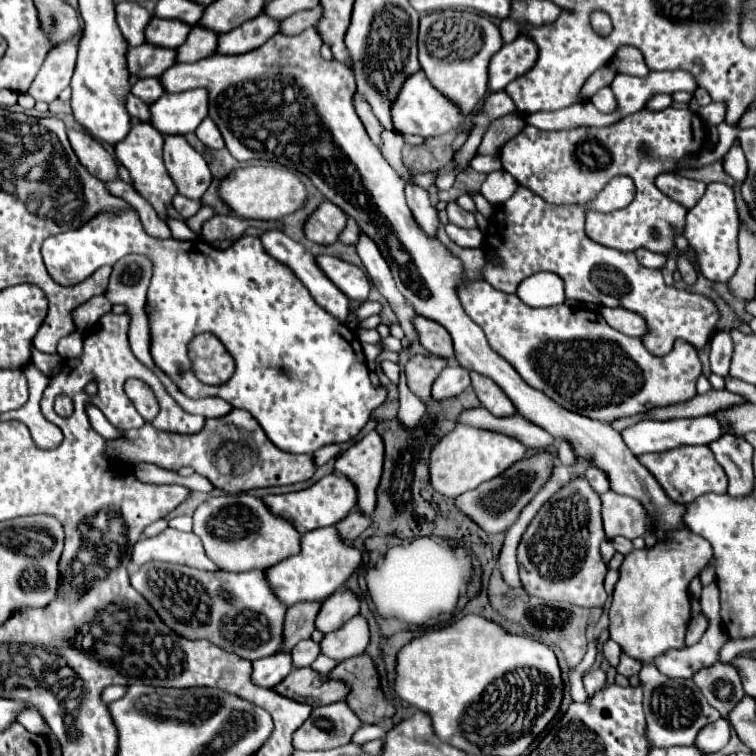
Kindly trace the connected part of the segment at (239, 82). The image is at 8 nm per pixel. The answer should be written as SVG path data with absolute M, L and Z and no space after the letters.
M309 28L297 36L275 34L263 46L247 54L239 54L239 56L213 54L209 58L203 58L201 62L173 64L169 70L165 70L165 74L161 74L161 82L165 84L167 92L185 92L189 88L205 88L209 92L209 116L215 120L217 128L221 130L225 146L235 160L239 162L269 160L269 162L279 162L291 170L299 170L301 174L305 174L327 200L339 206L345 214L353 216L359 228L369 238L373 238L373 242L377 244L377 248L381 250L383 258L387 260L393 272L393 280L397 288L401 290L401 294L405 294L407 302L417 310L419 316L439 322L451 334L453 346L455 346L455 358L459 360L463 368L475 370L491 378L509 396L509 400L515 404L521 416L525 416L529 422L547 430L555 440L567 440L579 458L591 462L595 468L605 472L605 476L609 478L611 490L615 494L637 498L647 512L647 524L653 530L657 530L659 536L665 536L673 530L685 530L687 528L683 522L683 516L687 512L685 506L667 498L665 490L655 480L655 476L643 464L639 464L637 456L629 454L629 448L625 446L619 432L615 432L605 422L591 420L587 416L581 416L581 414L575 414L563 408L561 404L547 398L541 390L533 390L505 358L501 358L497 352L491 350L481 326L477 326L467 316L467 312L463 310L461 298L459 298L459 288L467 282L467 272L463 268L463 262L457 256L453 256L453 252L437 236L429 236L417 224L417 220L413 218L405 202L405 194L403 194L405 182L385 162L385 158L381 156L381 150L371 142L371 138L365 132L363 122L355 114L355 108L353 108L355 78L353 78L351 68L345 66L343 62L323 60L319 50L321 50L321 38L315 32L315 28Z

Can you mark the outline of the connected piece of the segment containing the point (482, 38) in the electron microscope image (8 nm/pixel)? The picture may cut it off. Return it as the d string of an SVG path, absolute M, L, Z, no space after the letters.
M443 10L421 18L419 64L431 86L459 106L461 114L471 114L483 102L487 94L487 66L499 48L499 28L475 10Z

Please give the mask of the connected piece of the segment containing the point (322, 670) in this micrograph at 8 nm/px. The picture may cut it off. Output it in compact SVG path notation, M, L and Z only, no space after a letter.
M321 654L321 656L317 656L317 660L313 662L313 670L315 670L315 672L319 672L321 676L327 676L335 666L337 666L337 662L333 662L331 658L325 658L323 654Z

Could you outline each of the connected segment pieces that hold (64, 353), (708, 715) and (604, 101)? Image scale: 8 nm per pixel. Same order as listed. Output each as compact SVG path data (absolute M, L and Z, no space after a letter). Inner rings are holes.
M73 332L61 338L57 352L61 358L79 358L83 354L83 336L79 332Z
M645 664L639 672L645 692L645 716L647 716L647 740L657 748L671 746L691 746L695 742L697 730L721 718L721 714L705 700L701 690L697 690L693 680L683 678L667 678L653 664ZM659 714L659 716L657 716Z
M601 88L601 90L591 98L591 102L597 106L599 112L605 112L605 114L611 114L611 112L617 110L617 100L615 100L611 88Z

